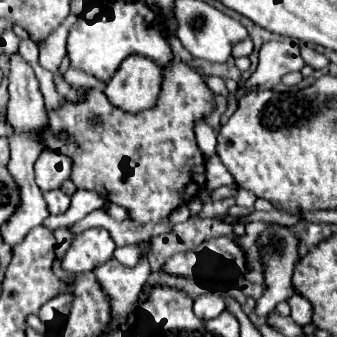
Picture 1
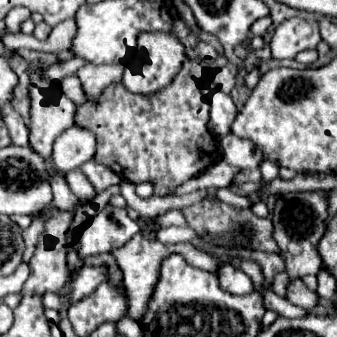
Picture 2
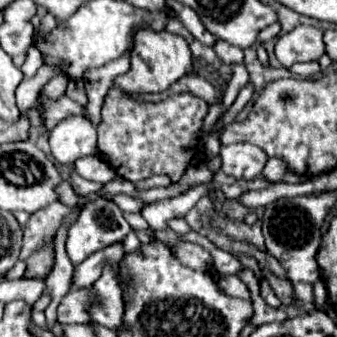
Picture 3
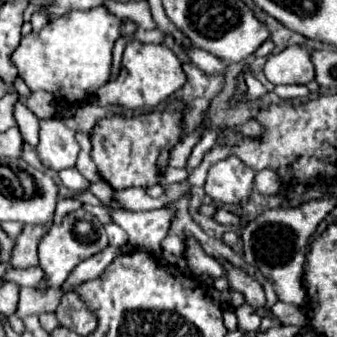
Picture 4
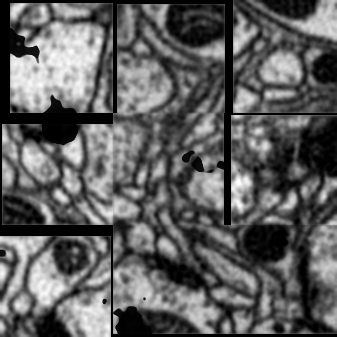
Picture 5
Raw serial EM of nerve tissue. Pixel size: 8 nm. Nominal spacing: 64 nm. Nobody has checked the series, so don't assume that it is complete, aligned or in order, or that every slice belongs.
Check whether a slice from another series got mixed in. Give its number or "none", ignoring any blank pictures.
none

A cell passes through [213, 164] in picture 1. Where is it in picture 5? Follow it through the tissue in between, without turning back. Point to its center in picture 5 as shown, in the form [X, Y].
[217, 183]

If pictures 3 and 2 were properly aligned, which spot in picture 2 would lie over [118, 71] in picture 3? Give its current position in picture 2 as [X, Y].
[117, 70]

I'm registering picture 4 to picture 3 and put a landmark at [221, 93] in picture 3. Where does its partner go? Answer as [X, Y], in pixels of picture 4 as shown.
[208, 111]

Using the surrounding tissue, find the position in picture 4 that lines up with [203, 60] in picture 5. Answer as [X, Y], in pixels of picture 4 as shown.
[219, 52]

